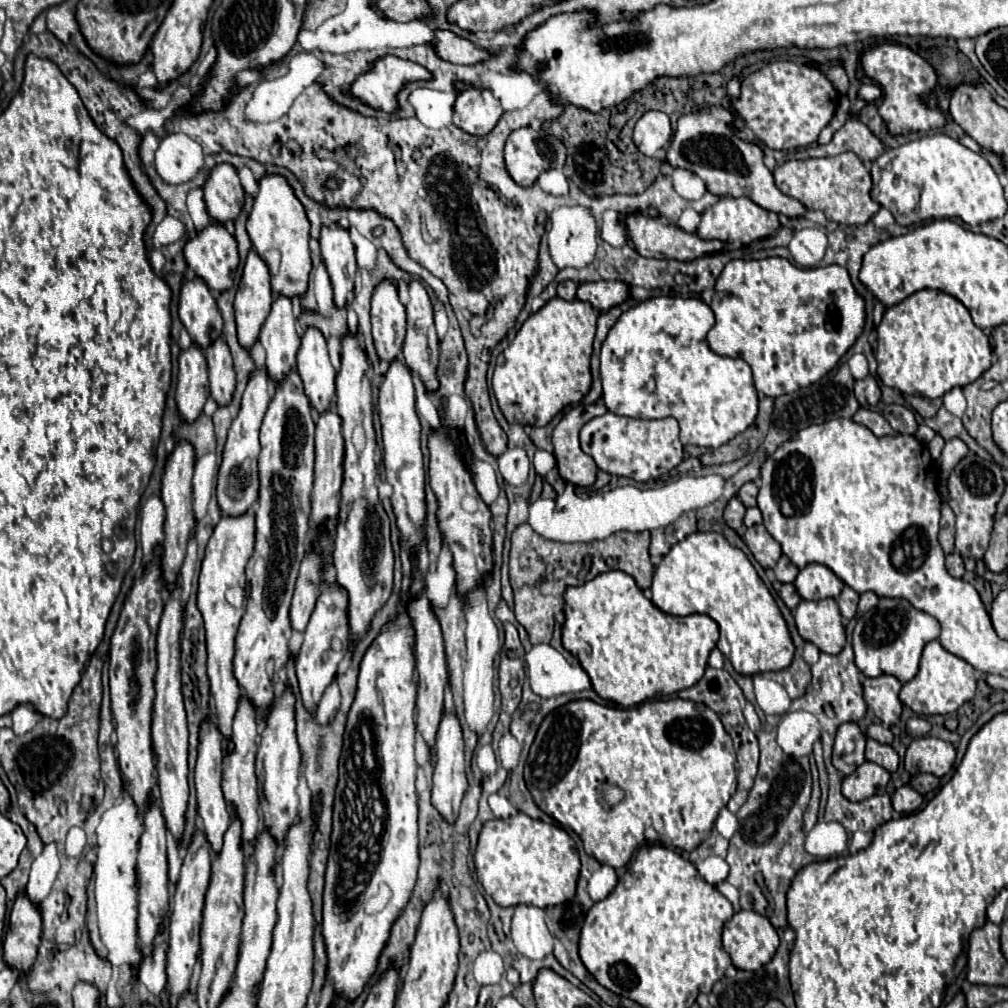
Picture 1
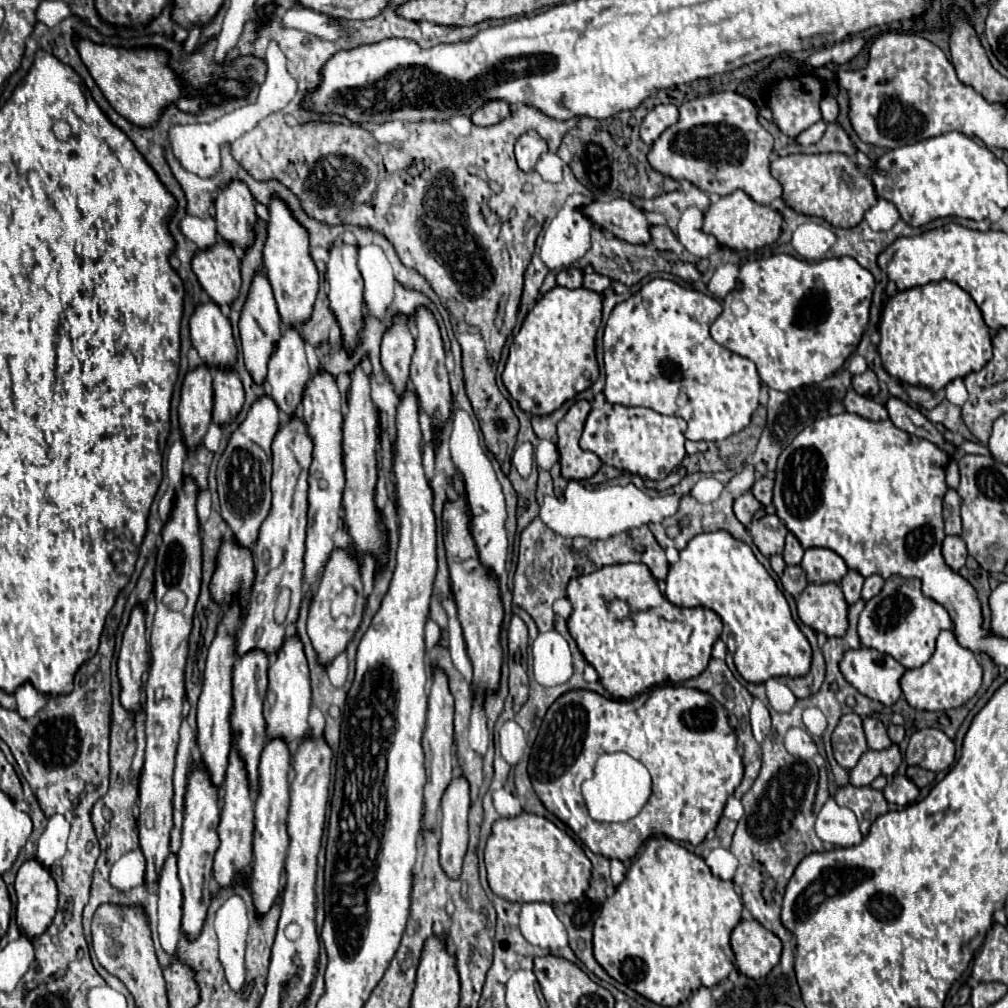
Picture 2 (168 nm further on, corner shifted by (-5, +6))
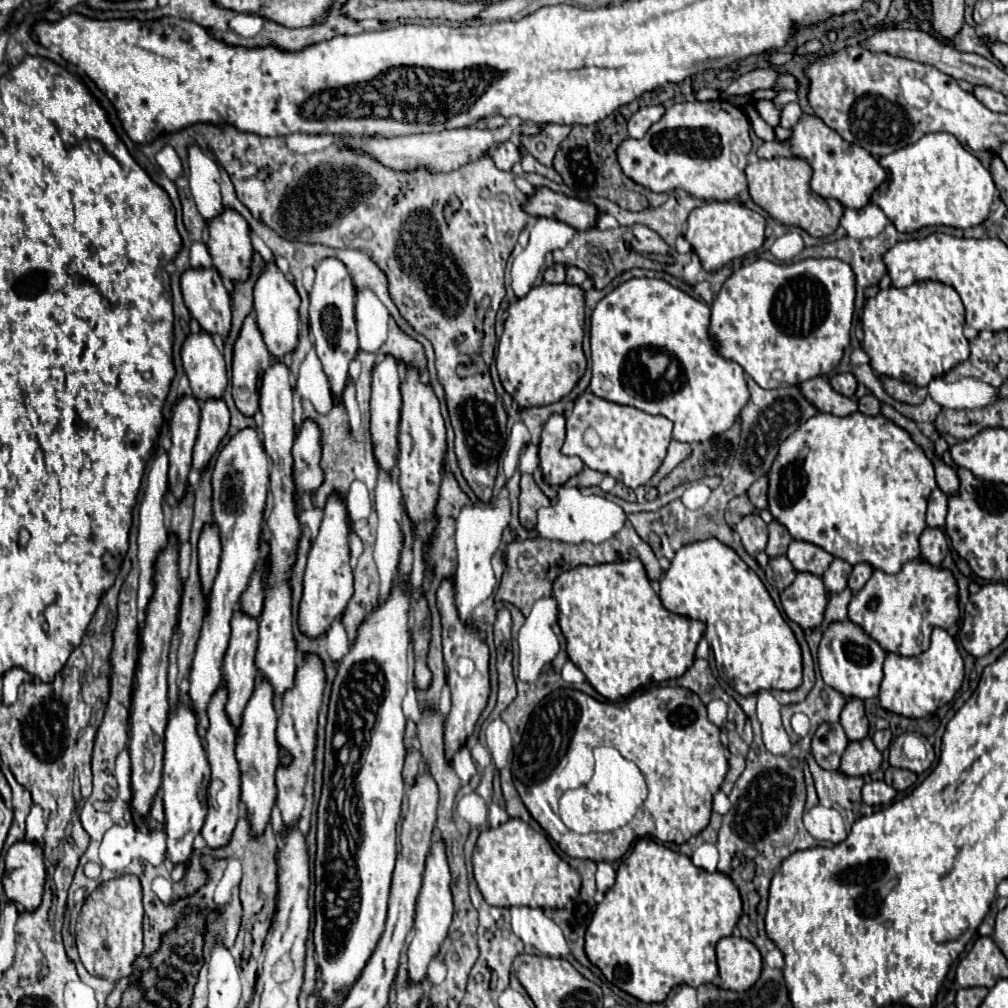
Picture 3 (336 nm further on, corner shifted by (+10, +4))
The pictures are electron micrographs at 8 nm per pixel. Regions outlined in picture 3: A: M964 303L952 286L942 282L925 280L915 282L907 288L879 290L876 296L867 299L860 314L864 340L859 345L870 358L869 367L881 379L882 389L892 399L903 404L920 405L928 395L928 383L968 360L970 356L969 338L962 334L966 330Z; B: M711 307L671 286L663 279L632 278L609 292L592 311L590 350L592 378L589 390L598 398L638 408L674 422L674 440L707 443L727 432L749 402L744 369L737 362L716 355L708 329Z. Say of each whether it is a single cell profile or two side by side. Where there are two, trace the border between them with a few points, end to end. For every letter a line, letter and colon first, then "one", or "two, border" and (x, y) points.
A: two, border (880, 378), (888, 376), (914, 383), (917, 386), (926, 387)
B: one

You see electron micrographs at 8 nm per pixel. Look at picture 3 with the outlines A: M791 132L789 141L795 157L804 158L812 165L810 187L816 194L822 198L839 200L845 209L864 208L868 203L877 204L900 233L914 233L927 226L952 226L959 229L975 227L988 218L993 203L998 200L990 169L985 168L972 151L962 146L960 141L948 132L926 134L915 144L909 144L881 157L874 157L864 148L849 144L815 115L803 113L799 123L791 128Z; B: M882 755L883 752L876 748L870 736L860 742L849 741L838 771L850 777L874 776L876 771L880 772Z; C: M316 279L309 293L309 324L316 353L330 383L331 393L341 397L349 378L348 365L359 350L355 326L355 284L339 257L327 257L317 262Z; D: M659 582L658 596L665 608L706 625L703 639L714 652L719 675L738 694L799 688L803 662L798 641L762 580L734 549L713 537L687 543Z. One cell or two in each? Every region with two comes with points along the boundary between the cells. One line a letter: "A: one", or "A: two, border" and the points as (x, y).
A: two, border (877, 157), (876, 159), (886, 172), (886, 176), (871, 192), (871, 202)
B: one
C: one
D: one

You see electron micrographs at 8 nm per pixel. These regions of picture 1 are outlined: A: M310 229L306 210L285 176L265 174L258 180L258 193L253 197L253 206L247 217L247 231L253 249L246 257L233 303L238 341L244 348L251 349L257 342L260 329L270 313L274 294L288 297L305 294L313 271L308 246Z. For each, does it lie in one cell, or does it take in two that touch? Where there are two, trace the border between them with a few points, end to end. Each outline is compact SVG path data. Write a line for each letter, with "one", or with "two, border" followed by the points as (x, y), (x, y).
A: two, border (254, 248), (268, 268), (270, 286), (274, 293)

